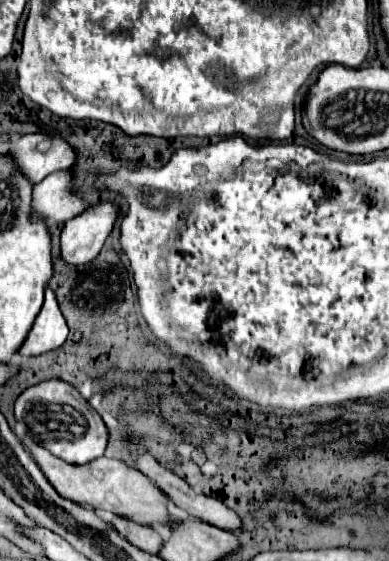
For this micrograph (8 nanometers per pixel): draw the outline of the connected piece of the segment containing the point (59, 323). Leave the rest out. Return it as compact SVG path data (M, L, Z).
M45 288L45 304L39 316L35 318L35 324L31 326L27 340L23 342L23 350L17 354L39 356L43 352L55 350L63 346L63 342L67 340L67 334L69 334L69 328L59 310L55 294L51 292L51 288Z

